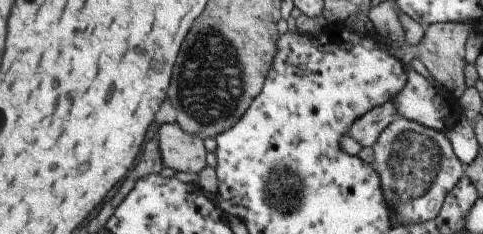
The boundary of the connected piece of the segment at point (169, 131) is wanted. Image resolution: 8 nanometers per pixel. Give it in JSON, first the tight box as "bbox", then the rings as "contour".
{"bbox":[154,122,207,174],"contour":[[[177,122],[158,124],[154,138],[158,139],[161,162],[175,171],[199,174],[207,167],[207,150],[197,134],[187,134]]]}

